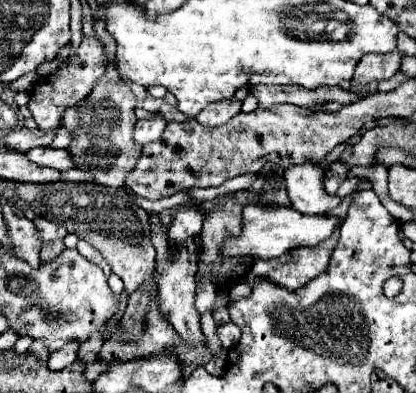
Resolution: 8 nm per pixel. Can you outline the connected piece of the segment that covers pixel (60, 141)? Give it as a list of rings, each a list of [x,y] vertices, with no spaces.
[[[60,127],[60,129],[58,129],[58,135],[56,135],[54,141],[52,141],[52,147],[70,147],[72,139],[76,139],[74,133],[72,133],[72,131],[66,131],[64,127]]]

